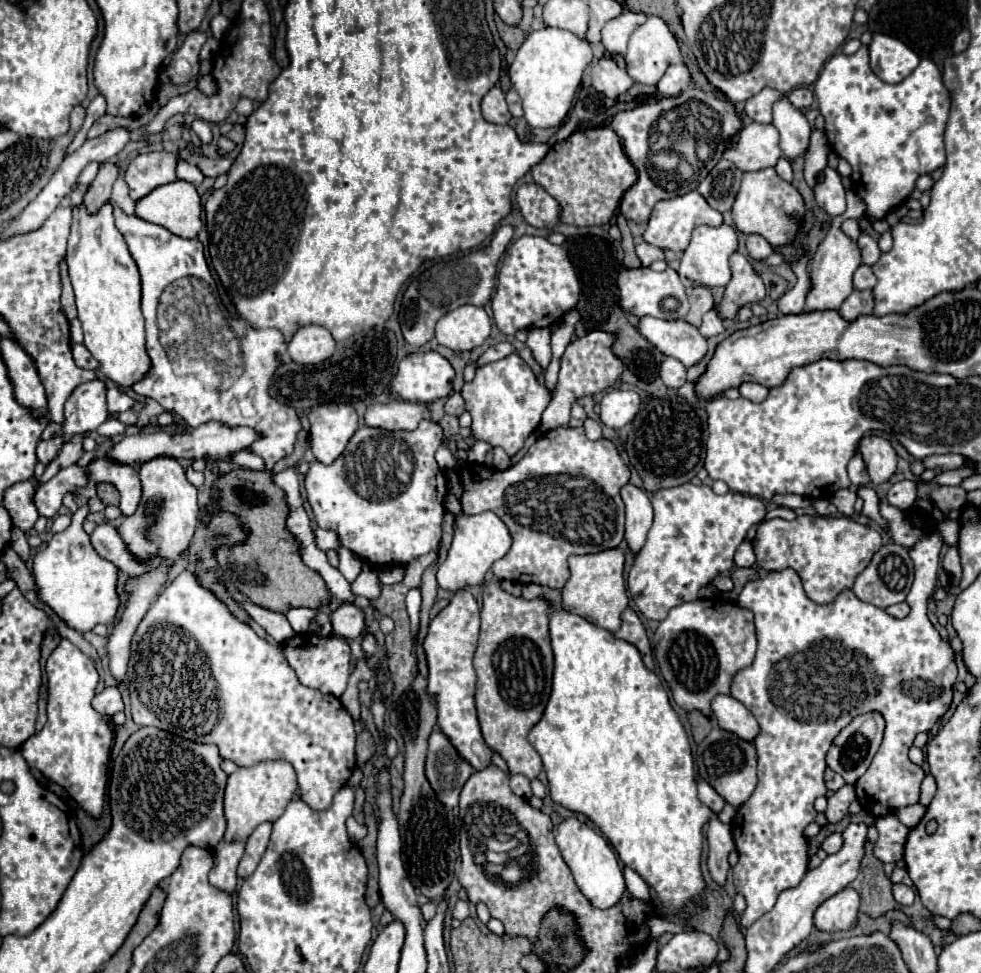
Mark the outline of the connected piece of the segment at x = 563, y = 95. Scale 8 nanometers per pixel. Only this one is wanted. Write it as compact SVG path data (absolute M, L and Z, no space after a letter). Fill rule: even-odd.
M542 28L522 42L516 50L516 58L510 64L510 80L518 96L522 98L524 120L530 128L552 128L566 120L576 90L580 86L586 66L592 62L592 48L586 40L576 38L568 30Z

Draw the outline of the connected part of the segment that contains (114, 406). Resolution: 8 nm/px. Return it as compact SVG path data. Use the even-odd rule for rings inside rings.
M110 386L110 388L106 390L106 400L108 400L108 412L110 412L110 414L124 412L124 410L132 408L132 404L134 404L134 400L132 400L124 390L120 390L120 388L116 388L116 386Z

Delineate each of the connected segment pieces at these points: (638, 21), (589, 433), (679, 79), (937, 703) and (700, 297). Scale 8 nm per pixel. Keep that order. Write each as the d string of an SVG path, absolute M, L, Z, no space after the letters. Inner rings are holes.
M624 10L620 16L612 18L602 28L602 44L610 54L626 54L630 34L646 22L644 14L636 14L632 10Z
M586 418L586 420L584 420L584 430L586 430L586 438L588 438L588 440L602 438L602 426L600 426L600 422L594 420L594 418Z
M676 64L676 66L670 66L662 76L662 80L658 82L658 92L662 92L664 96L676 96L690 84L692 80L690 80L688 68L684 64Z
M934 530L924 542L918 542L910 550L910 558L916 566L916 578L906 597L910 614L902 620L888 616L882 608L858 600L852 590L840 592L828 604L816 604L806 596L802 580L792 568L770 572L768 576L744 586L738 606L754 612L758 650L754 662L734 674L730 694L754 714L760 734L752 740L758 750L758 786L746 804L738 808L738 814L732 820L732 832L740 856L738 864L732 868L732 876L736 890L746 898L746 912L740 918L742 926L748 928L760 916L770 912L778 894L798 886L800 878L806 874L808 848L802 832L804 826L816 818L814 800L818 796L826 796L824 756L838 732L856 716L878 710L886 720L882 746L876 752L868 772L858 780L856 796L862 808L874 816L886 816L898 808L918 802L924 772L920 766L908 760L908 750L916 734L928 732L950 708L952 686L958 674L954 650L946 640L940 638L926 614L926 602L936 588L940 548L942 536L938 530Z
M694 286L690 292L690 312L688 312L686 320L692 326L700 326L702 316L712 308L714 308L714 300L712 300L710 290L706 286Z

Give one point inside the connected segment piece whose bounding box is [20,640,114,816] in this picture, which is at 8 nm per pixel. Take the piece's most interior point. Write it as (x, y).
(73, 749)

